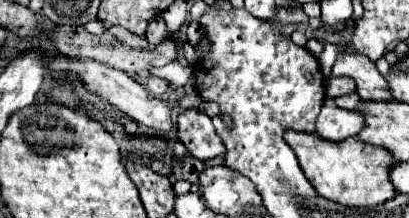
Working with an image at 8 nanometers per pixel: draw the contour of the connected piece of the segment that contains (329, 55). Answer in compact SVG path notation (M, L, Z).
M325 45L325 49L321 51L319 63L321 63L321 69L323 69L323 75L325 75L325 77L329 77L331 67L333 67L333 63L335 63L335 59L337 59L337 53L339 53L339 51L337 51L333 45Z

